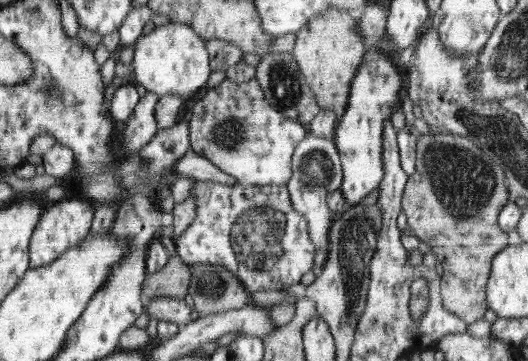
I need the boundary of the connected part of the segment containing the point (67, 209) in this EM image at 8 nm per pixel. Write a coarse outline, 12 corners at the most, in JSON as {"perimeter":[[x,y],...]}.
{"perimeter":[[80,197],[52,203],[29,245],[30,267],[83,242],[95,207]]}

